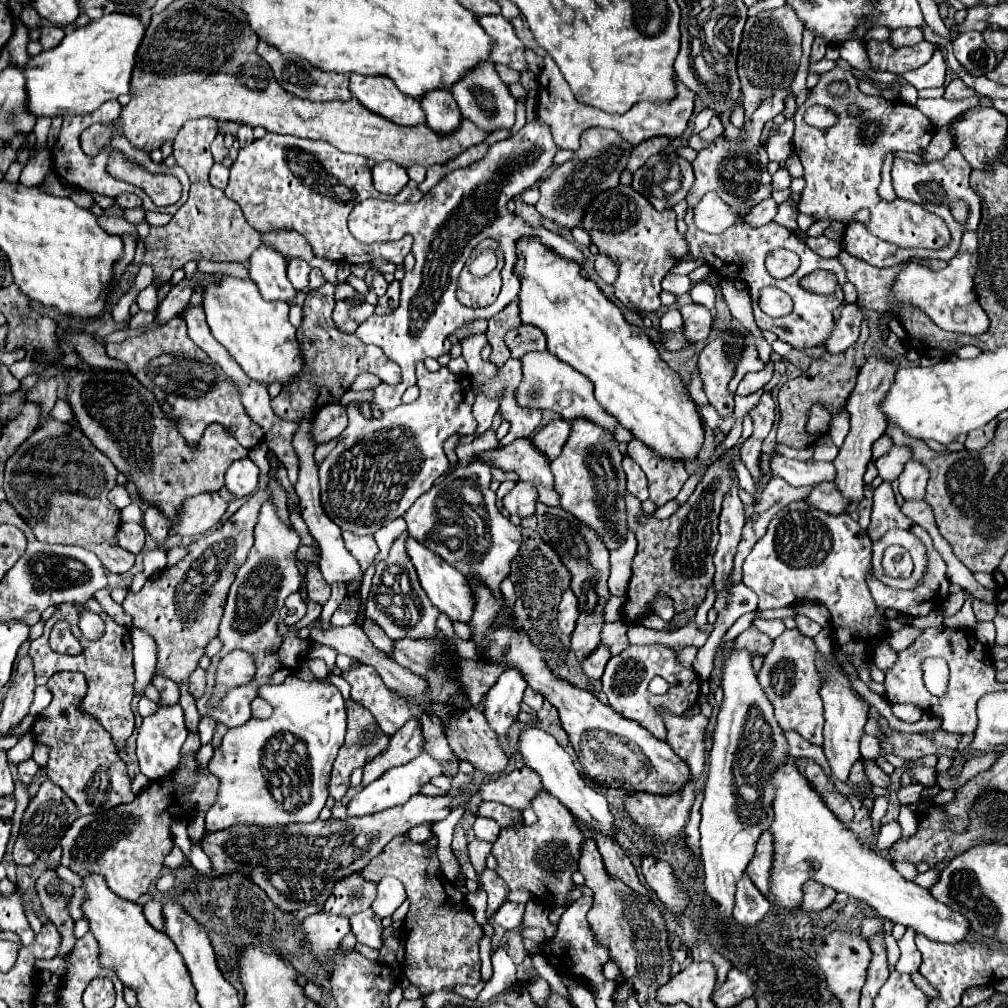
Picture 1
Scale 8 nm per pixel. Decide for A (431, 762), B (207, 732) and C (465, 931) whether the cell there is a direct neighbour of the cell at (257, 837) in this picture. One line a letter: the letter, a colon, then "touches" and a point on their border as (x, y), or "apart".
A: touches (384, 809)
B: apart
C: touches (382, 850)

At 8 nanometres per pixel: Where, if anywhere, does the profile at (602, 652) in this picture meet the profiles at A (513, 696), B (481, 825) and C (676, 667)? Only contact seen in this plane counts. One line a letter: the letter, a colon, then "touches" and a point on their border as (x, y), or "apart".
A: apart
B: apart
C: touches (604, 666)

